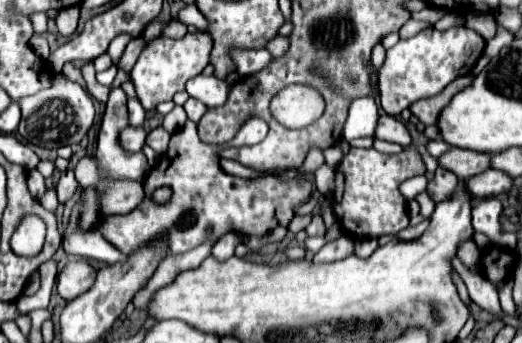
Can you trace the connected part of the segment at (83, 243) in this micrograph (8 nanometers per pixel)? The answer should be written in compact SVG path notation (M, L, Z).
M90 230L84 234L66 234L62 240L62 248L72 256L98 260L98 262L106 262L106 264L118 264L118 262L124 264L128 258L126 254L120 254L120 250L116 250L100 234L100 230Z

